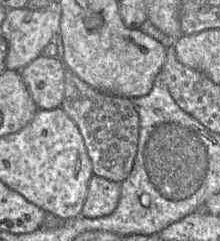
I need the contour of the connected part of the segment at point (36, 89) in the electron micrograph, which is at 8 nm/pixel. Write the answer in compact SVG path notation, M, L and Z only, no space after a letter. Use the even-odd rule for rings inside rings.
M40 55L19 73L39 110L61 107L66 73L62 60Z

